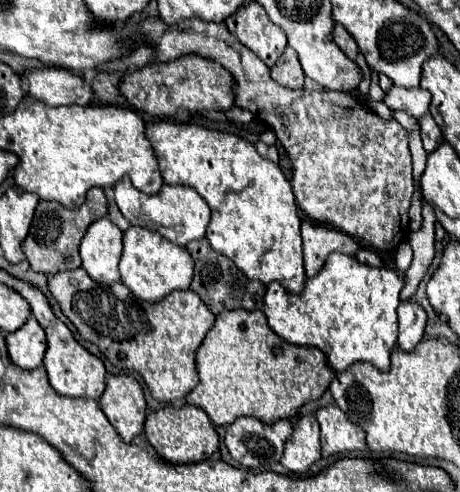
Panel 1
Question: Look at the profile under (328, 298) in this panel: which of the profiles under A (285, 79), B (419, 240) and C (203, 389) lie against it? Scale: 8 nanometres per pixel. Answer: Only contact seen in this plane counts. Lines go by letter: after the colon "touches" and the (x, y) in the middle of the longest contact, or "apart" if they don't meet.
A: apart
B: touches (402, 287)
C: touches (294, 343)

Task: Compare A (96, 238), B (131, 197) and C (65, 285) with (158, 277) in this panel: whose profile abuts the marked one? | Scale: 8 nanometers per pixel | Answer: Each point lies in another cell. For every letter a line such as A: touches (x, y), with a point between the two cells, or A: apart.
A: touches (120, 257)
B: touches (158, 234)
C: touches (149, 301)

